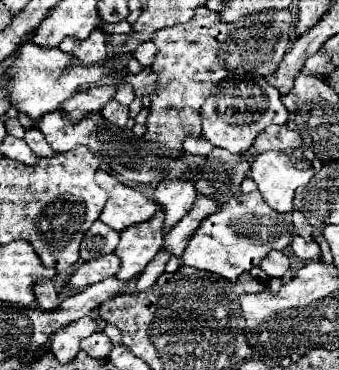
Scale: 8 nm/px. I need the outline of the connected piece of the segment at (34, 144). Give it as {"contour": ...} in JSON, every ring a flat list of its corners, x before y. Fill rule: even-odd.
{"contour":[[28,130,26,136,24,136,24,140,26,140,26,144,28,144,38,156,42,156,42,158,52,158,52,156,56,154,56,150,48,146,46,138,42,138,42,132,40,132,40,130]]}

